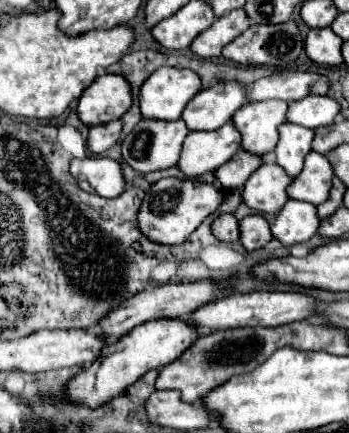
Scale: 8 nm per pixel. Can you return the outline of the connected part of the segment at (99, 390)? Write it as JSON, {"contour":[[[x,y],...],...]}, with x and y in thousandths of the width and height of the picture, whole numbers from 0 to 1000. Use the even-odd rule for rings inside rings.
{"contour":[[[456,734],[456,739],[415,744],[404,753],[387,753],[370,771],[341,781],[330,794],[307,794],[295,804],[295,818],[261,845],[244,845],[215,873],[203,873],[192,882],[192,910],[209,928],[232,928],[232,933],[249,933],[255,942],[278,942],[301,933],[307,924],[318,924],[324,915],[341,915],[347,905],[358,905],[415,859],[444,850],[456,855],[479,845],[484,836],[496,836],[501,827],[513,827],[513,818],[524,818],[524,808],[547,799],[547,790],[559,790],[559,781],[570,776],[576,771],[564,753],[536,748],[519,734],[507,739]]]}

